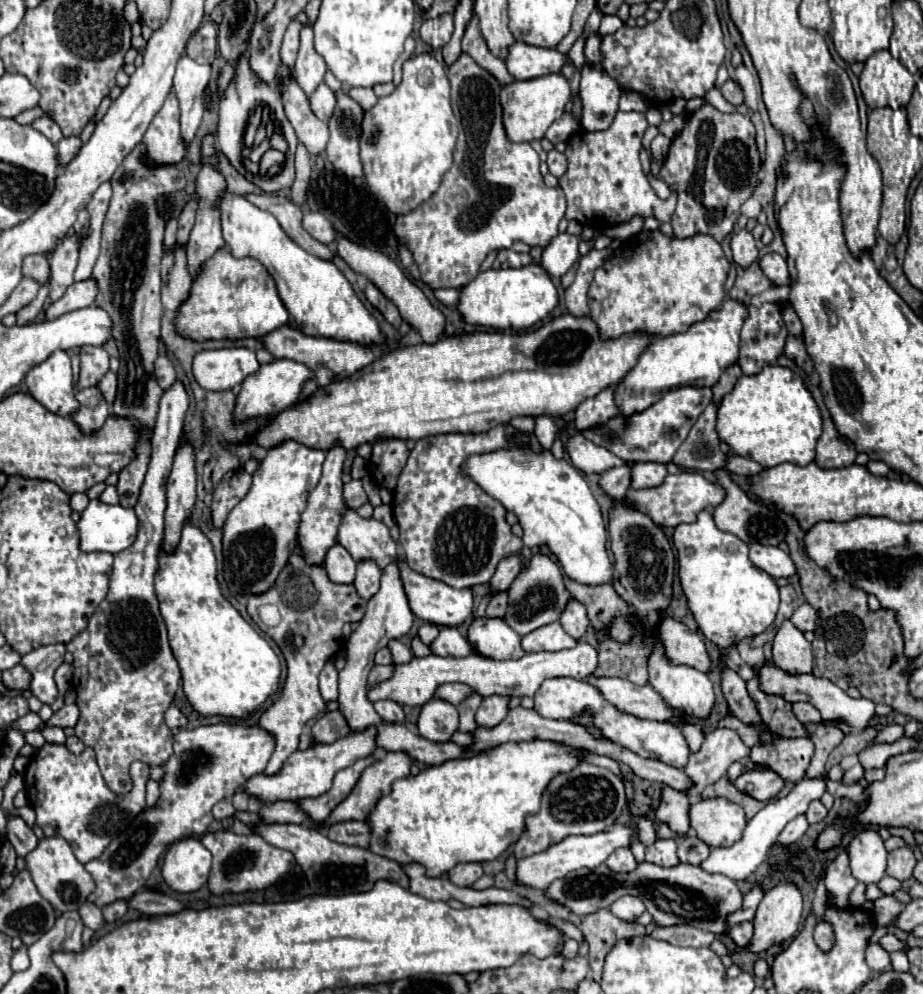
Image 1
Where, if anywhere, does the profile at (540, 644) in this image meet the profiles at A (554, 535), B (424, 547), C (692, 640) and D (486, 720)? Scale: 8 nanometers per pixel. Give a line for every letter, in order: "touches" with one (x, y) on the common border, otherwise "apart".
A: apart
B: apart
C: apart
D: apart

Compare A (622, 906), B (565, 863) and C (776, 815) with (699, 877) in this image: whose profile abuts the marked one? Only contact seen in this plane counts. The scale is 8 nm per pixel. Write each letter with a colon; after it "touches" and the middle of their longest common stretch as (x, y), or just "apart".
A: touches (630, 895)
B: touches (573, 871)
C: touches (717, 874)

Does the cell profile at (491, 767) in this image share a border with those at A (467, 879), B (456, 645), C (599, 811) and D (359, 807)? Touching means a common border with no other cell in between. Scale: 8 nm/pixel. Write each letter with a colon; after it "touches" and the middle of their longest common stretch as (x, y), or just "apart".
A: touches (463, 862)
B: apart
C: touches (539, 803)
D: touches (385, 795)

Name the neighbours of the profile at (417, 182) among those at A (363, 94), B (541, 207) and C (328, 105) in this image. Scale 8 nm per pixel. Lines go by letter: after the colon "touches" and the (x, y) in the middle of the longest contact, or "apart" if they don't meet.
A: touches (372, 106)
B: touches (453, 151)
C: apart

